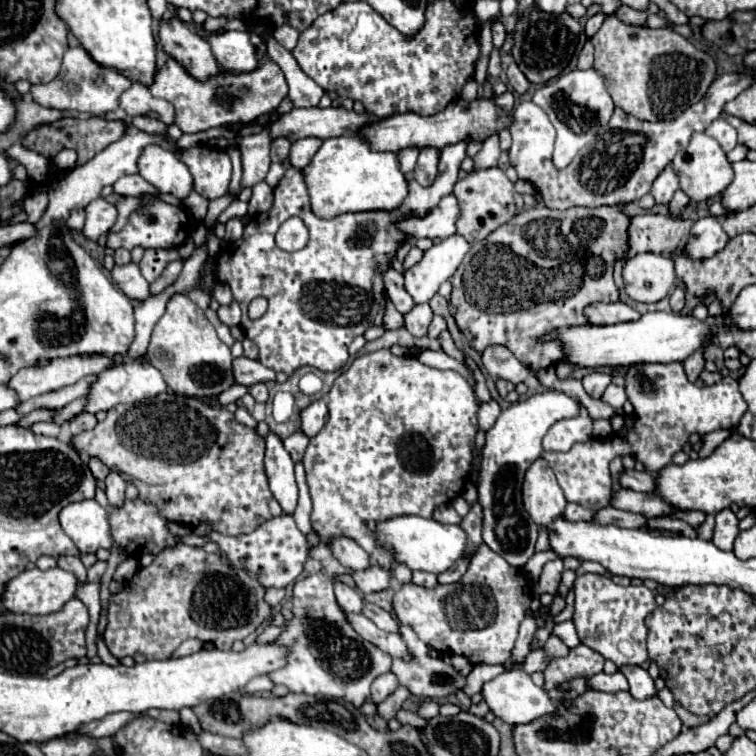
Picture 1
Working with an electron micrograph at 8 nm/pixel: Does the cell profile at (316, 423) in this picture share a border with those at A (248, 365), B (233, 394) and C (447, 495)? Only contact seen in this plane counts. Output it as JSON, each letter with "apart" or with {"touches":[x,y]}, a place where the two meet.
{"A":"apart","B":"apart","C":{"touches":[326,420]}}

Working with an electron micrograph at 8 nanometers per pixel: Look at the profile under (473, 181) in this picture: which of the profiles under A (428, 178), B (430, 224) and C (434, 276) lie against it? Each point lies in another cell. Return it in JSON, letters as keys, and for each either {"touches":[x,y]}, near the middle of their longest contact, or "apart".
{"A":"apart","B":{"touches":[459,210]},"C":{"touches":[464,237]}}

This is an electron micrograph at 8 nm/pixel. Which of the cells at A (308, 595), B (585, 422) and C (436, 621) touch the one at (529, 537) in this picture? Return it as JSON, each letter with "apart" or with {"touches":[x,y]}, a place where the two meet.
{"A":"apart","B":{"touches":[555,423]},"C":{"touches":[501,556]}}

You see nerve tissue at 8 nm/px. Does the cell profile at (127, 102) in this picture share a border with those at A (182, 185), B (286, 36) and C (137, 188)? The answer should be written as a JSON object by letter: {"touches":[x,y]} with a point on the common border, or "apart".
{"A":"apart","B":"apart","C":"apart"}

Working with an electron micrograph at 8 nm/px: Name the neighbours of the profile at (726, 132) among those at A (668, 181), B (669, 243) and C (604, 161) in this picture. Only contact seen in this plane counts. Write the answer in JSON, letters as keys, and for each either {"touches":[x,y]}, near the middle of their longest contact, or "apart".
{"A":"apart","B":"apart","C":{"touches":[710,123]}}

